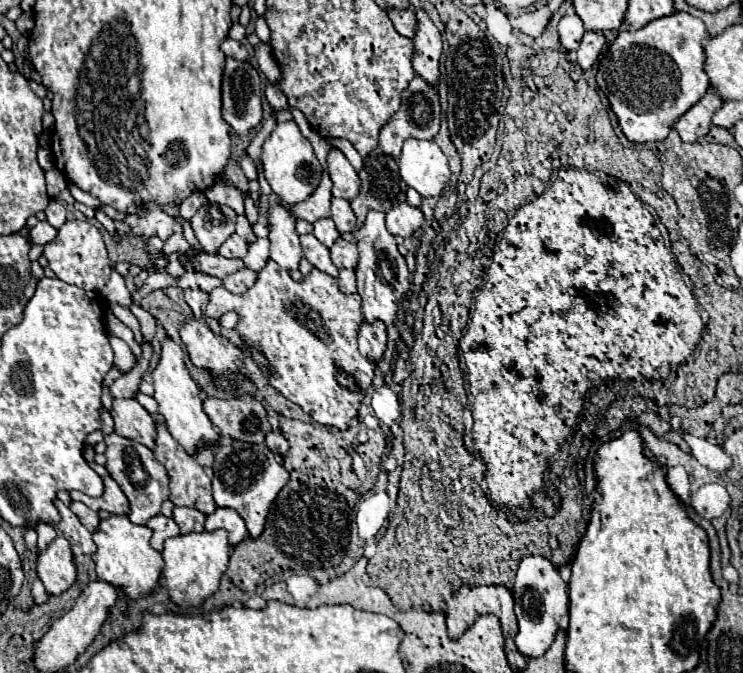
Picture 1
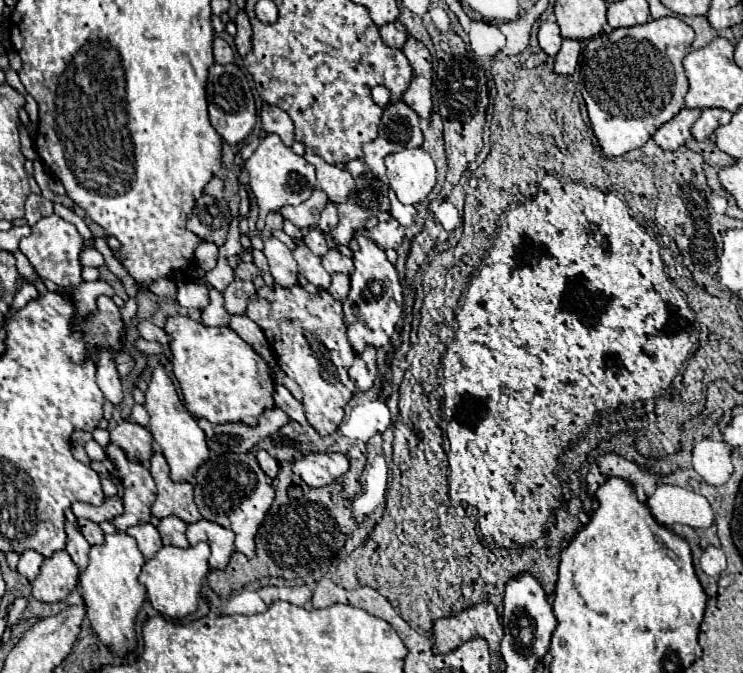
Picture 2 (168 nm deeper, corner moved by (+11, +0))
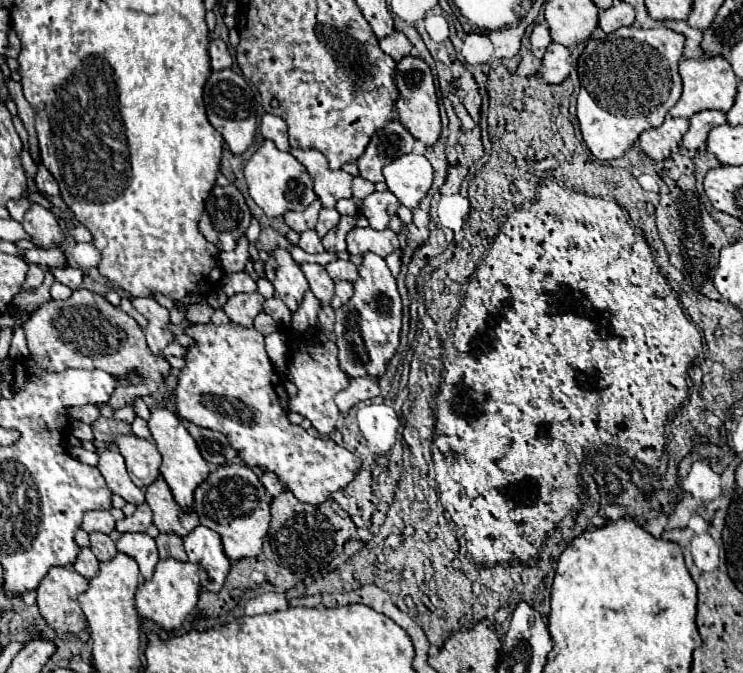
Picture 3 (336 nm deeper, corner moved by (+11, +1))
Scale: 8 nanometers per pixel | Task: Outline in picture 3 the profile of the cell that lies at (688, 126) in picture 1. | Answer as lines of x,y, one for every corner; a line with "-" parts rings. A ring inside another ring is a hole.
666,117
656,129
642,131
638,137
640,149
654,161
662,161
671,153
680,153
682,137
688,131
688,119

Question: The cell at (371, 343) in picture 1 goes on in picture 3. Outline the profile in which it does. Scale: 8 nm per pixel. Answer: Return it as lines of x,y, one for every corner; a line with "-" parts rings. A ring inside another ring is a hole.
362,377
362,379
350,379
350,385
348,389
344,389
342,393
338,393
334,397
340,413
348,413
354,405
362,403
362,401
368,401
368,399
374,399
380,395
380,389
378,389
378,383
372,379
372,377

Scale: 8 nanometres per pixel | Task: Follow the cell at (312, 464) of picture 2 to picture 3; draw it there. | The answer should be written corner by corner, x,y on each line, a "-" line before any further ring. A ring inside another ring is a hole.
212,323
192,325
186,333
190,337
194,335
196,345
188,347
186,369
182,369
176,387
176,409
182,419
198,427
224,433
232,449
238,451
244,465
276,473
280,483
288,491
292,491
302,503
324,503
334,491
344,489
356,477
362,467
362,461
354,453
336,445
332,439
316,439
308,435
300,425
292,425
288,421
288,393
266,355
262,333
258,333
254,327
246,329
236,323
218,327

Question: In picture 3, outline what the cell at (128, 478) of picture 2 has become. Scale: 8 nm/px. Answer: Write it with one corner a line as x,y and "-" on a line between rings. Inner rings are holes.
146,503
138,505
136,513
132,517
124,517
122,521
116,521
116,531
120,533
142,533
152,525
152,511

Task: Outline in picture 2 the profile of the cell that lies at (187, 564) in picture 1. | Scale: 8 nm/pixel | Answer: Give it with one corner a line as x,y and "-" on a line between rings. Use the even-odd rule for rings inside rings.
200,542
200,544
188,546
188,548
162,546
160,552
156,552
154,558
146,560
142,574
140,574
140,582
146,586
150,604
162,616
176,620
176,618
184,618
186,614
196,610
202,584
206,580
206,574
210,572
208,556
210,556
208,542

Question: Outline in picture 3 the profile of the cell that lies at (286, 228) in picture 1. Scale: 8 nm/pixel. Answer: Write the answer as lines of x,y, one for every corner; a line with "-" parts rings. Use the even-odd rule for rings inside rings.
276,249
274,257
278,261
278,269
276,269
276,279
274,279
274,287
280,295
280,299
286,303
286,307
294,313
302,299
304,293
310,289
300,265
292,259
292,255
284,249

